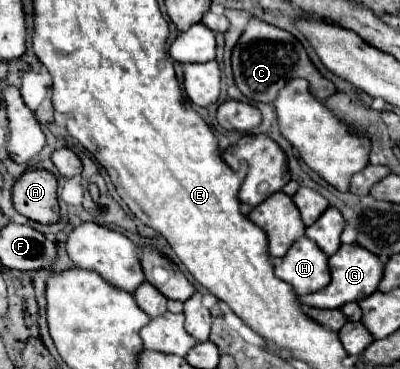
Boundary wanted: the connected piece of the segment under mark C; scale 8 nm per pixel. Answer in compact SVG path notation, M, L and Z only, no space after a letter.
M250 20L232 50L232 72L238 90L248 98L248 102L272 102L278 90L284 88L290 78L304 78L310 84L310 92L324 100L334 94L334 84L326 80L310 62L304 46L290 34L270 24L262 24L262 20Z

